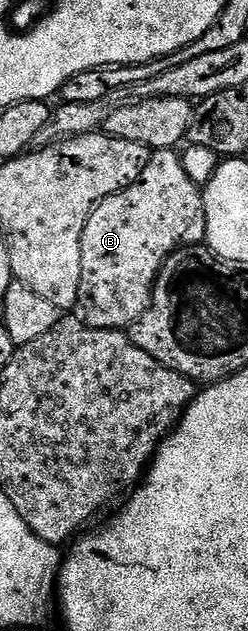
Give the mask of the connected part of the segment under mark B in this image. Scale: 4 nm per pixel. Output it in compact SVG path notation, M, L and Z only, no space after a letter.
M152 151L142 177L126 189L106 197L90 213L82 233L82 281L79 314L87 327L118 331L131 328L142 317L152 299L156 274L179 247L200 245L206 239L206 209L201 184L190 181L182 169L180 151Z

